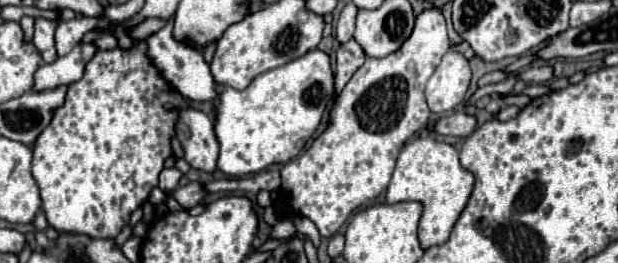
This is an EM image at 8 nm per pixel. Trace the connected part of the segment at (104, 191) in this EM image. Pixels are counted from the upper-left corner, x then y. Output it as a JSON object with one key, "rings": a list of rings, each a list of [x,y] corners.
{"rings":[[[144,39],[134,41],[134,45],[130,49],[98,49],[96,57],[92,57],[92,61],[88,61],[86,69],[84,69],[84,77],[76,83],[72,83],[68,87],[66,93],[66,101],[60,109],[56,109],[56,113],[52,115],[50,125],[40,133],[40,137],[34,141],[34,161],[32,161],[32,175],[40,187],[40,197],[42,197],[42,209],[46,213],[48,225],[54,227],[58,233],[84,233],[88,237],[96,237],[96,239],[114,239],[130,221],[132,211],[136,211],[142,203],[146,203],[150,191],[154,187],[158,187],[158,175],[164,169],[164,161],[168,157],[172,157],[172,137],[174,137],[174,127],[176,121],[180,119],[180,109],[188,109],[190,103],[180,97],[180,93],[176,93],[176,89],[172,89],[172,85],[168,85],[168,81],[164,81],[164,77],[160,77],[160,73],[156,73],[156,69],[152,69],[152,61],[148,61],[148,57],[144,57]]]}

